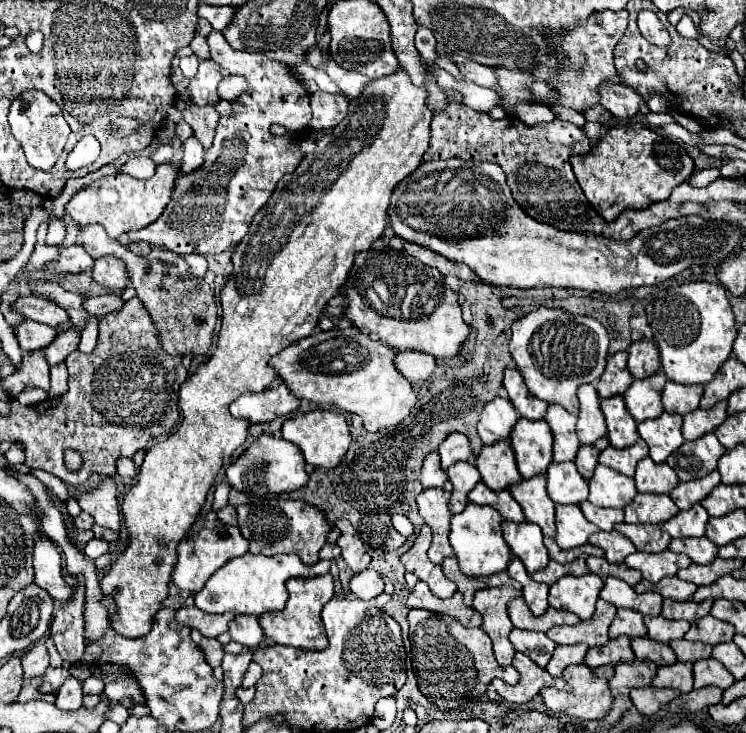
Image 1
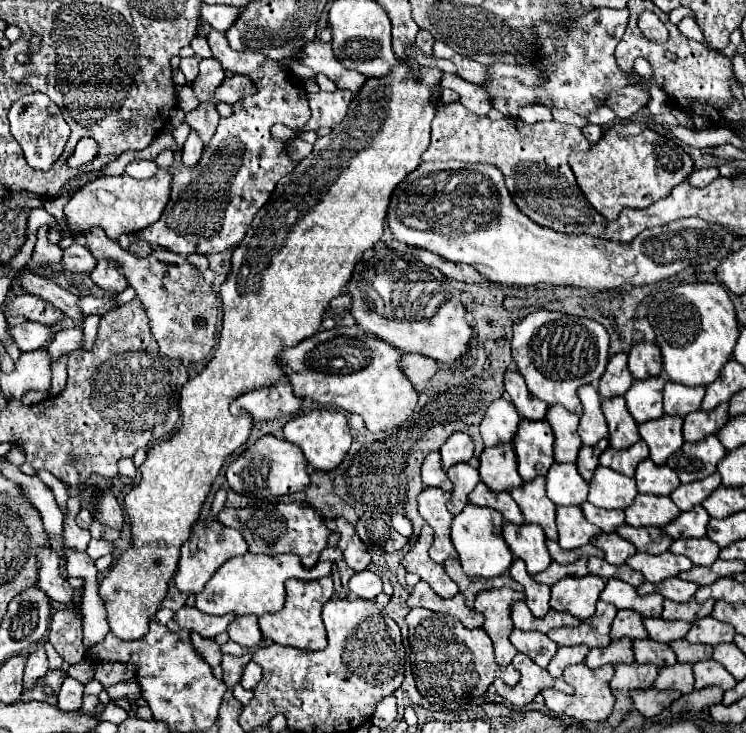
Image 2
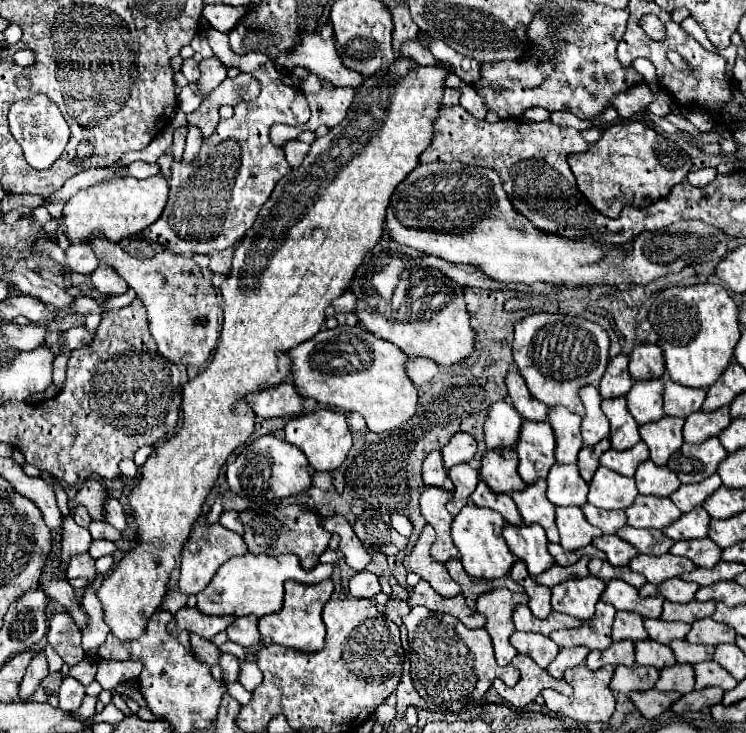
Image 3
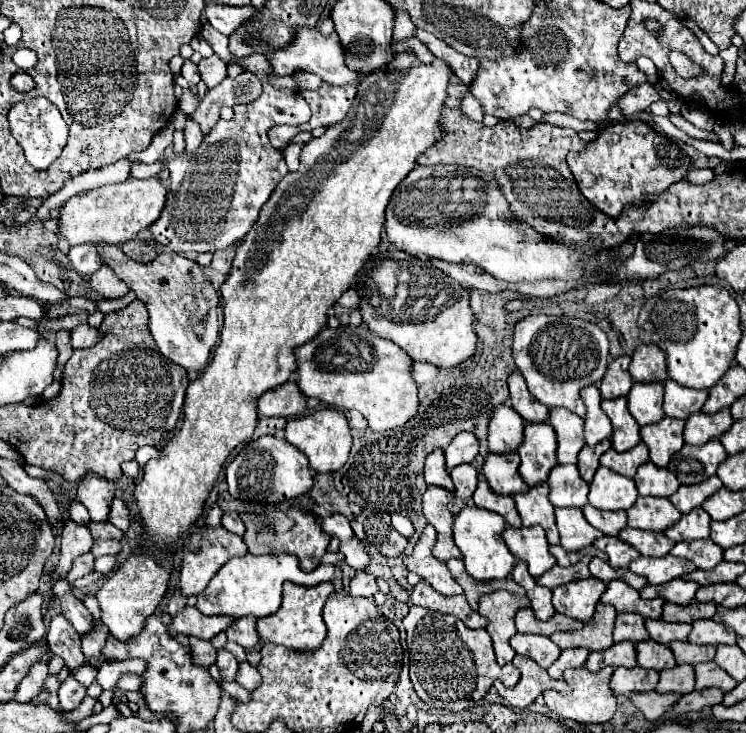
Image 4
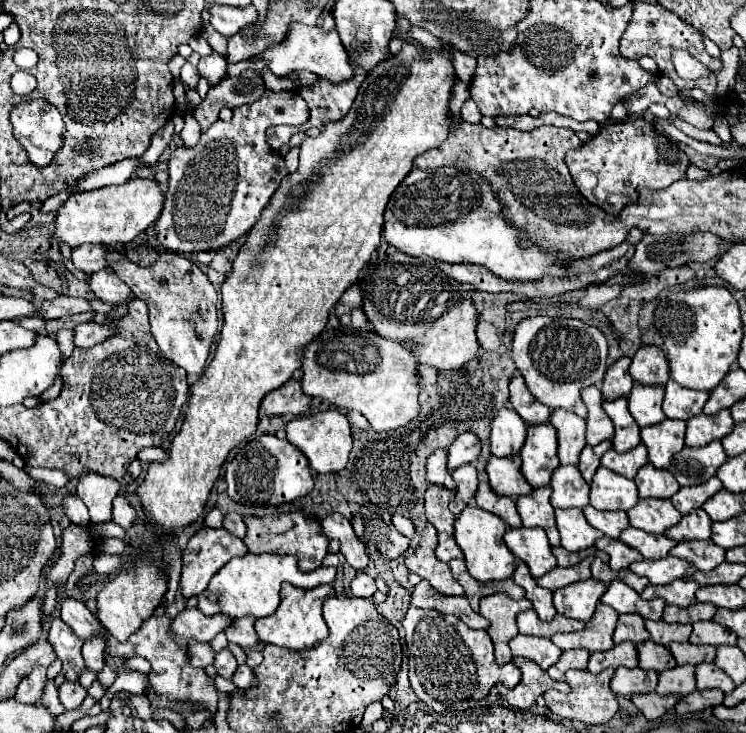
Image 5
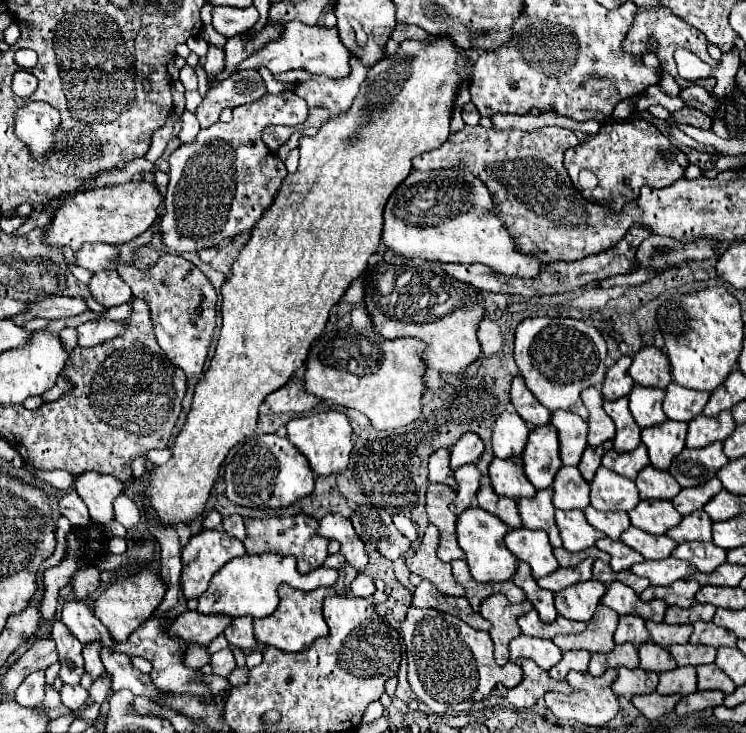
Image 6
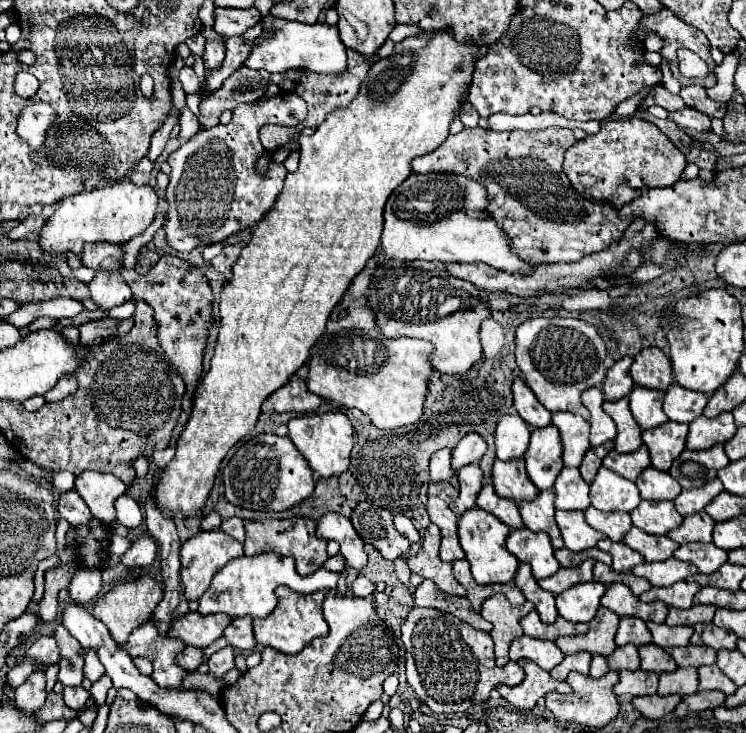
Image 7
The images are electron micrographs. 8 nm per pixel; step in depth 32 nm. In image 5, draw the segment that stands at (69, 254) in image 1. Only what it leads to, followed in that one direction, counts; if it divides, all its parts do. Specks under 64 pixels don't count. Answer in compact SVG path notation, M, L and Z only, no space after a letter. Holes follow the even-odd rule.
M82 244L78 250L72 250L72 262L76 268L94 274L102 268L110 268L106 256L112 252L112 246L104 244Z

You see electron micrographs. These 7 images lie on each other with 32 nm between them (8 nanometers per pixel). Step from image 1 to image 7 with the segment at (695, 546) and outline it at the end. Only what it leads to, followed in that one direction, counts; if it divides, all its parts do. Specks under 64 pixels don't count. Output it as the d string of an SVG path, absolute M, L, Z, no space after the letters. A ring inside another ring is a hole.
M692 542L692 544L682 544L674 552L674 558L698 566L698 570L702 574L712 574L722 564L728 562L728 552L718 548L718 546L714 546L714 544L702 544L702 542L696 544L696 542Z

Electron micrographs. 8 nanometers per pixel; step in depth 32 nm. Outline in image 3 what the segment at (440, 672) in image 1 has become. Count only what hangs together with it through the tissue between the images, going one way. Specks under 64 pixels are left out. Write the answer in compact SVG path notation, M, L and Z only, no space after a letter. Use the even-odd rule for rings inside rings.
M414 606L410 614L402 620L408 628L410 644L410 676L416 692L428 704L428 708L438 712L460 712L470 704L470 700L484 698L486 690L496 678L506 686L514 686L520 674L514 666L498 666L494 660L492 640L484 628L470 630L458 618L450 614L432 612Z

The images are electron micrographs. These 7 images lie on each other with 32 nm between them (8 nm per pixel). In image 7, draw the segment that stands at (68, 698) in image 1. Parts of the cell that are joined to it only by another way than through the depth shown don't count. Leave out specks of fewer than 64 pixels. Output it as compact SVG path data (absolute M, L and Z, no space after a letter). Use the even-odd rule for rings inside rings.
M74 686L74 688L64 688L64 702L66 706L70 706L72 710L78 710L86 704L86 700L90 698L90 694L82 688L82 686Z

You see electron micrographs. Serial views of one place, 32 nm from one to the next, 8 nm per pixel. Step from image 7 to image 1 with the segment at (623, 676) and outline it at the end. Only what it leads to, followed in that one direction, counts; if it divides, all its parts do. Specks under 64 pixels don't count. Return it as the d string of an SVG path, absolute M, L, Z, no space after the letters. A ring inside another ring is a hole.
M624 662L614 666L616 672L610 678L612 688L644 688L652 684L652 678L656 676L656 664L654 662Z

